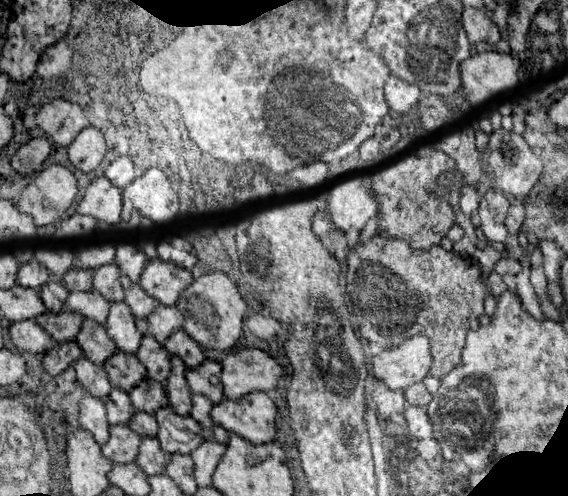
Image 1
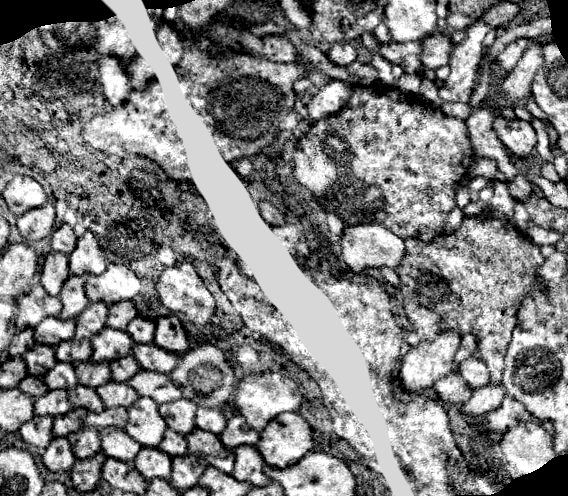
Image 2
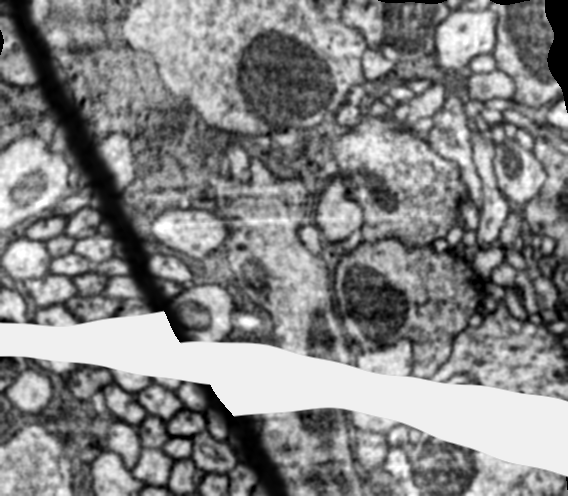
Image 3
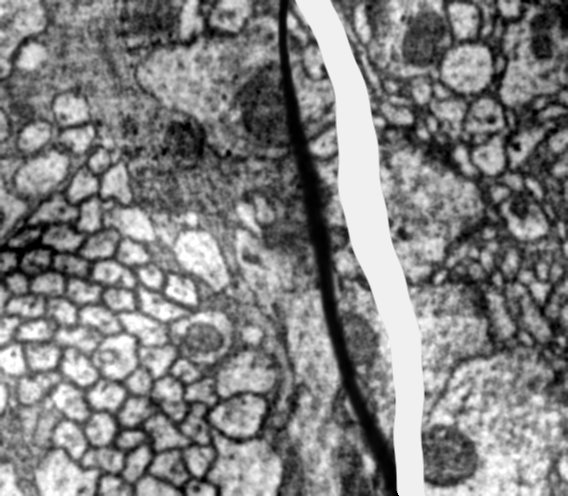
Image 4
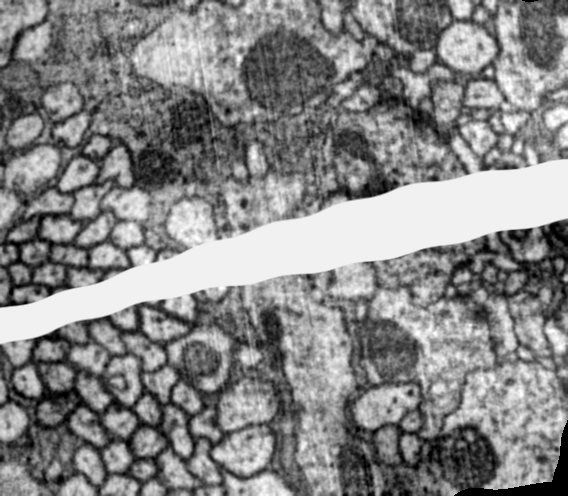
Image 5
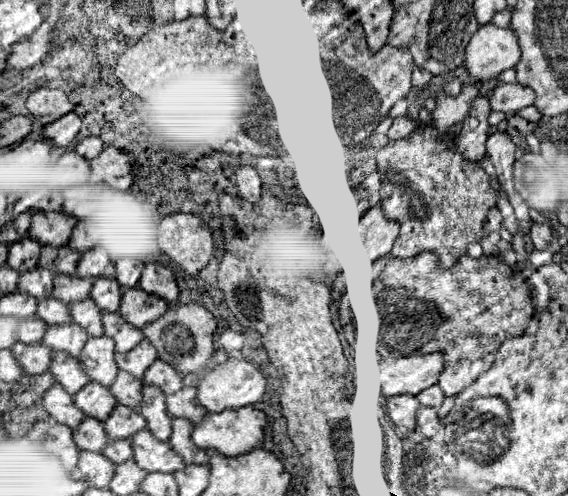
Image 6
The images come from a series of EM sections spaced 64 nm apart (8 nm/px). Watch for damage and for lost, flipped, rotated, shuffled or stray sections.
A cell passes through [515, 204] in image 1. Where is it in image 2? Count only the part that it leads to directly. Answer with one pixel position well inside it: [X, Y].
[520, 188]

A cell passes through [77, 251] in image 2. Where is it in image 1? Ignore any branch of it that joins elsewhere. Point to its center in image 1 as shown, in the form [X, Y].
[154, 194]

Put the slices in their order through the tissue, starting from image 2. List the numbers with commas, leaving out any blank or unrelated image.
2, 4, 5, 6, 3, 1

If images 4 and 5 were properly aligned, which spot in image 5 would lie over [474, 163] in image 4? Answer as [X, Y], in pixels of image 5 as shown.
[465, 135]

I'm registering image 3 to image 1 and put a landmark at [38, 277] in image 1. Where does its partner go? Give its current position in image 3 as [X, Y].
[76, 264]

